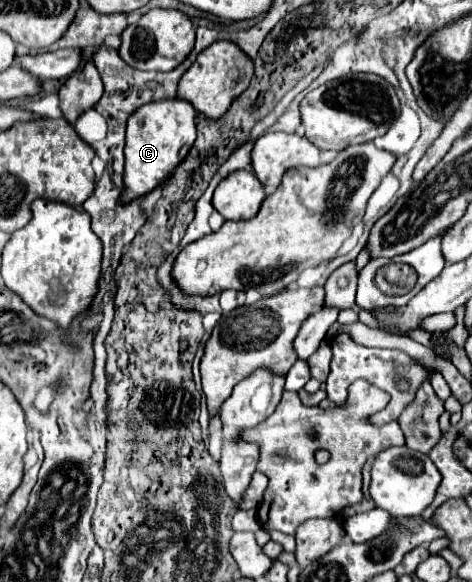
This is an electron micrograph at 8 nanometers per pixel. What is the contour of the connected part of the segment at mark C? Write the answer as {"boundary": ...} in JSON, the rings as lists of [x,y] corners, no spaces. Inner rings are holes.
{"boundary":[[[165,98],[143,104],[129,116],[125,144],[125,202],[151,192],[165,176],[171,176],[173,168],[187,156],[197,138],[195,126],[197,110],[183,98]]]}

